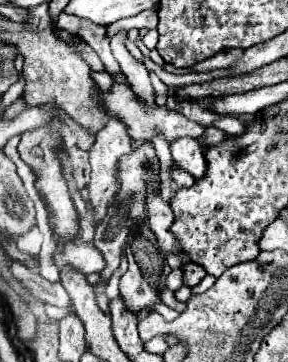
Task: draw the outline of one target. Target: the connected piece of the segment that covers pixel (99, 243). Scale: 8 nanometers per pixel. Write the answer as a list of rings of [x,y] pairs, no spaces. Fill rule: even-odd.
[[[145,142],[141,148],[133,150],[131,154],[123,156],[121,166],[117,170],[117,178],[121,178],[121,190],[117,192],[117,198],[113,202],[113,206],[109,208],[109,214],[105,216],[105,222],[97,224],[97,232],[95,232],[95,248],[103,254],[105,258],[105,268],[101,270],[101,280],[109,282],[111,274],[119,268],[119,260],[121,260],[121,250],[125,248],[125,242],[129,238],[129,232],[141,222],[145,220],[147,212],[145,212],[145,194],[147,194],[147,182],[151,182],[155,188],[159,188],[159,162],[155,156],[155,150],[149,142]],[[143,160],[151,160],[153,168],[147,170],[143,166]]]

